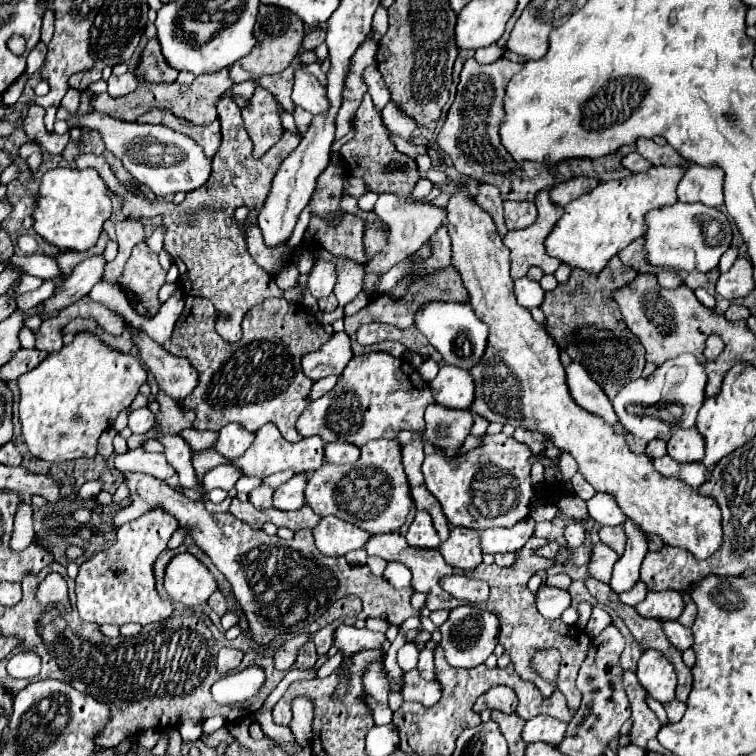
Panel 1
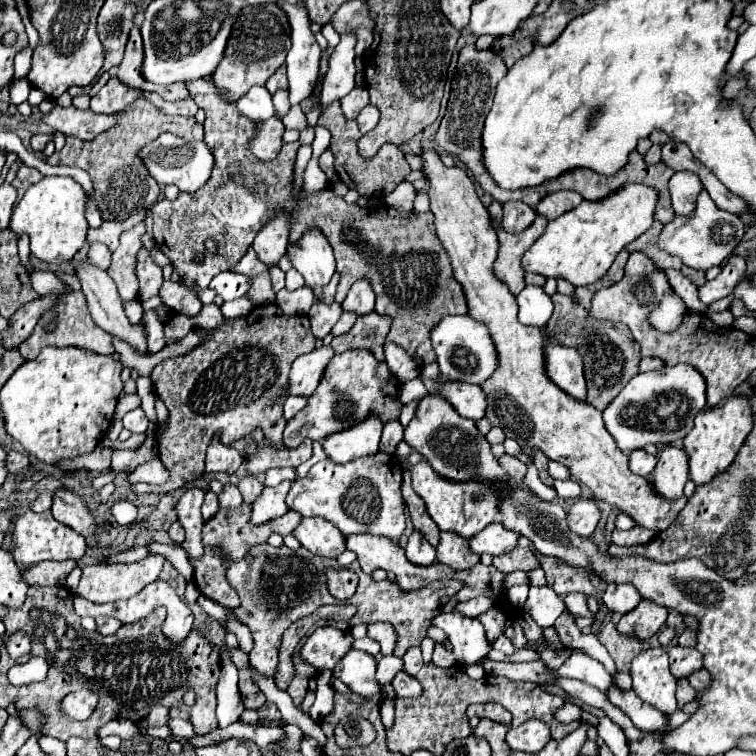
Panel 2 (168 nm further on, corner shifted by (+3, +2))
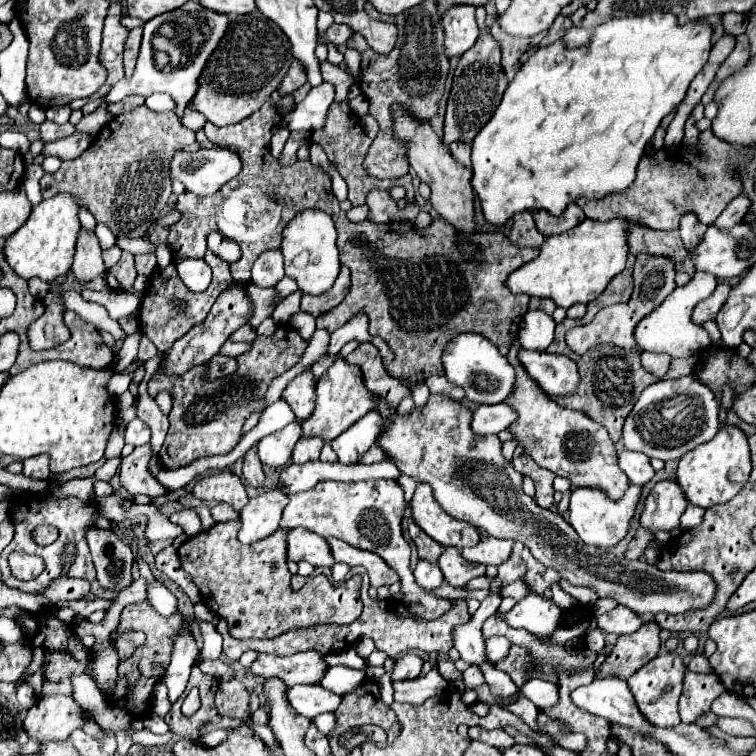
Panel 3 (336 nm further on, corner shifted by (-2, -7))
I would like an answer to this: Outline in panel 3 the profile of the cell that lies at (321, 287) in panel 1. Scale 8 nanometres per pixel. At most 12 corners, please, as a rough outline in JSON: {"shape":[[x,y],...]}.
{"shape":[[306,209],[284,229],[286,275],[302,293],[340,273],[336,229]]}

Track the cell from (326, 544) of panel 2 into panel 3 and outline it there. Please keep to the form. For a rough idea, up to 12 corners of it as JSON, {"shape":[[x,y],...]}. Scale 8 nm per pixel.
{"shape":[[308,529],[288,533],[288,559],[330,567],[328,541]]}

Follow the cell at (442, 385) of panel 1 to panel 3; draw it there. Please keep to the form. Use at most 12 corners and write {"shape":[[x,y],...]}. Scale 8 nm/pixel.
{"shape":[[478,405],[472,431],[490,435],[504,431],[516,413],[504,405]]}

